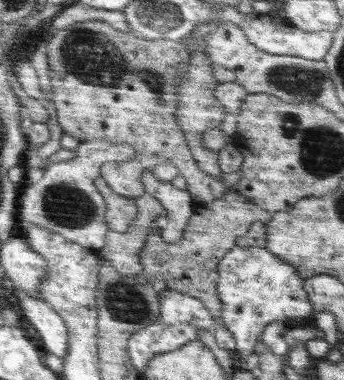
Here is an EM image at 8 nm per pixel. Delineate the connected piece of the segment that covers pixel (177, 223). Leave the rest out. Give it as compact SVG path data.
M145 170L141 174L141 181L145 186L145 192L159 200L168 212L169 223L167 231L163 232L164 240L178 241L183 237L189 218L197 208L191 194L187 189L180 190L172 186L171 182L161 182L153 175L152 170Z

